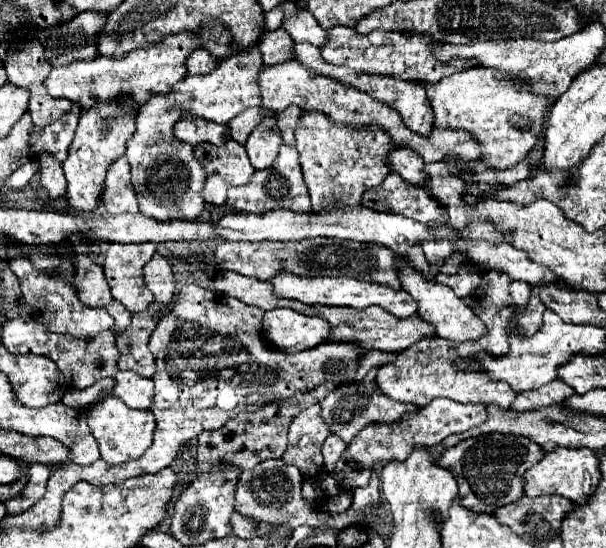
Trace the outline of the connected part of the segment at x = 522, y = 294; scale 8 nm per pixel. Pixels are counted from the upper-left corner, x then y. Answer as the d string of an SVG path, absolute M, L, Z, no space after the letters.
M514 281L514 283L510 285L510 291L512 291L512 299L514 299L516 307L518 307L518 309L524 309L524 305L528 303L528 297L530 297L528 285L524 285L522 281Z

